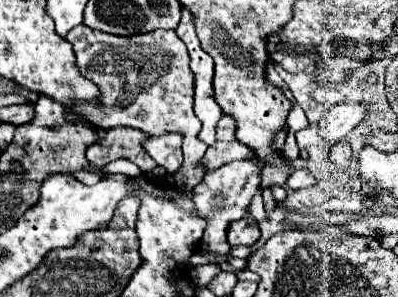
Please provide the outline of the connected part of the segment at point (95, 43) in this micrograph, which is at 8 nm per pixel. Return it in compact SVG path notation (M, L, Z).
M79 25L71 29L65 37L73 45L75 61L83 77L91 79L99 91L99 107L95 107L95 101L77 101L67 109L67 121L69 123L89 123L97 129L111 129L111 127L135 127L143 129L149 135L167 135L167 133L179 133L183 135L183 169L179 175L175 175L175 183L183 191L191 191L203 177L205 171L201 169L199 161L203 159L207 145L199 141L199 131L201 131L201 121L193 113L193 87L195 87L195 75L189 69L189 53L183 41L173 31L155 31L155 33L143 33L143 35L133 35L133 37L117 37L109 33L95 31L87 25Z

